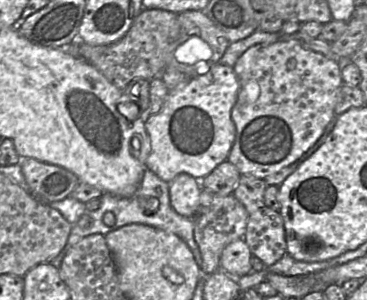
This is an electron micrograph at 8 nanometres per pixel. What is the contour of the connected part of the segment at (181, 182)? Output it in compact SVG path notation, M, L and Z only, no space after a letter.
M181 173L169 183L172 208L180 215L195 218L201 194L201 181Z

